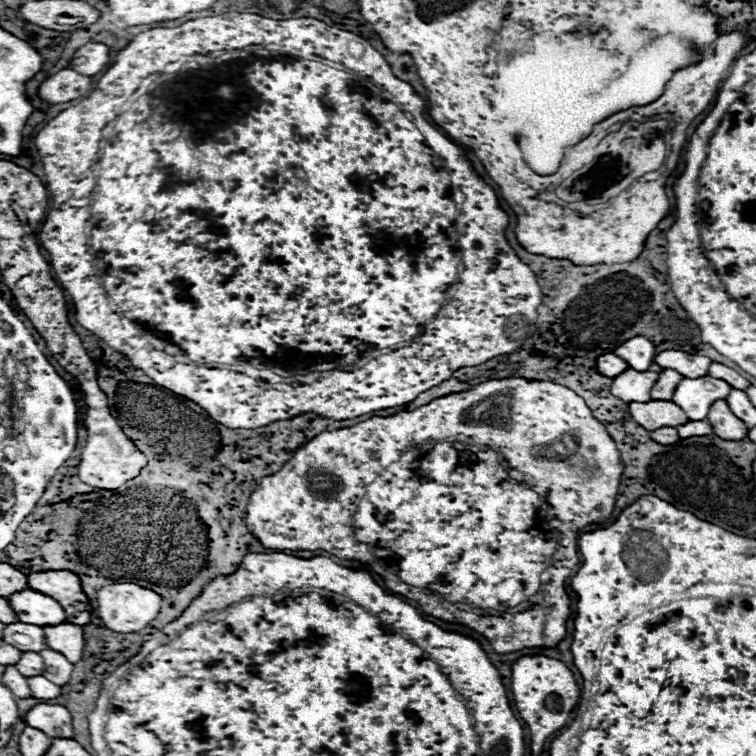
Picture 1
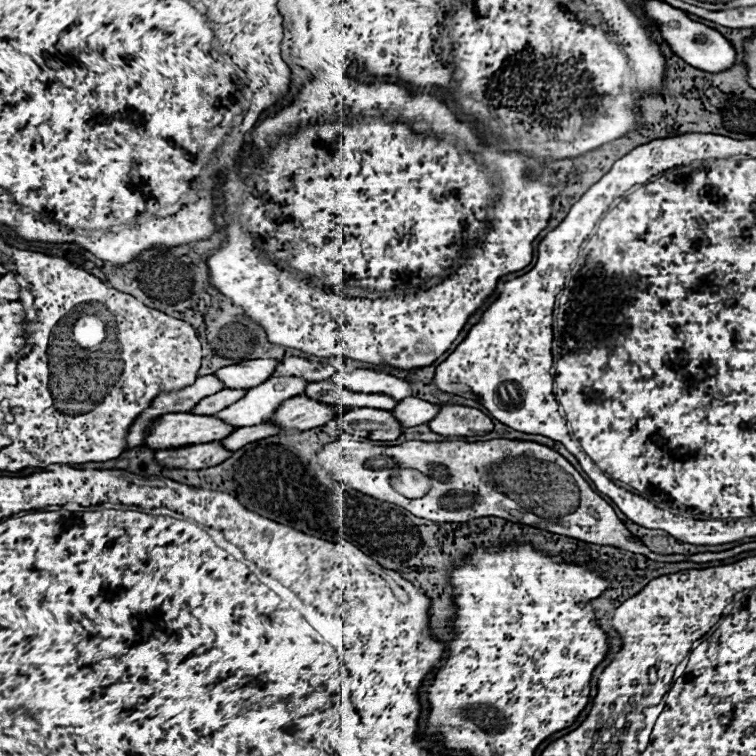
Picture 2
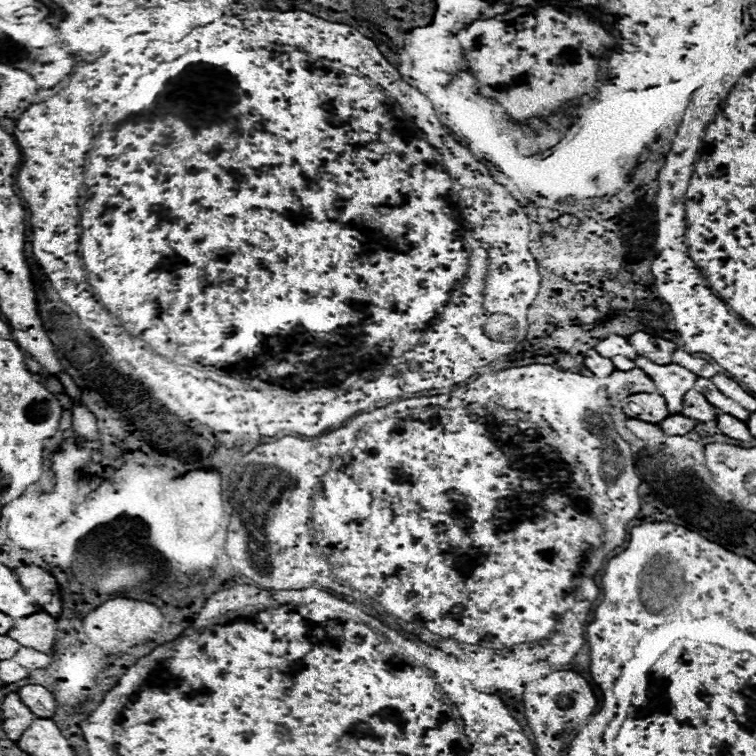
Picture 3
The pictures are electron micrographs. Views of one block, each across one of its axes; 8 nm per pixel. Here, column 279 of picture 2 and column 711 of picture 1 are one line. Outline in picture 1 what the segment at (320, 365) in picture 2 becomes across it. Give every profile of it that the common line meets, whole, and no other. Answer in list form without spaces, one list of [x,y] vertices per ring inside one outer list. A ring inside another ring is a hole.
[[[714,362],[714,364],[710,366],[708,376],[724,380],[724,382],[728,382],[732,388],[736,388],[736,390],[746,390],[746,388],[750,386],[750,382],[748,382],[744,376],[740,376],[736,370],[732,370],[732,368],[724,366],[724,364],[718,364],[718,362]]]

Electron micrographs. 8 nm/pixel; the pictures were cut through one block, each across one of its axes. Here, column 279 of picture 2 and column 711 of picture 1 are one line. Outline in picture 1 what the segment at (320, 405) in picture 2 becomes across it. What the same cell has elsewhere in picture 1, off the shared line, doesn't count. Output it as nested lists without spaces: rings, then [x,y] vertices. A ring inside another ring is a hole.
[[[714,402],[708,422],[714,428],[714,434],[724,440],[738,440],[748,436],[748,426],[730,412],[726,402]]]

